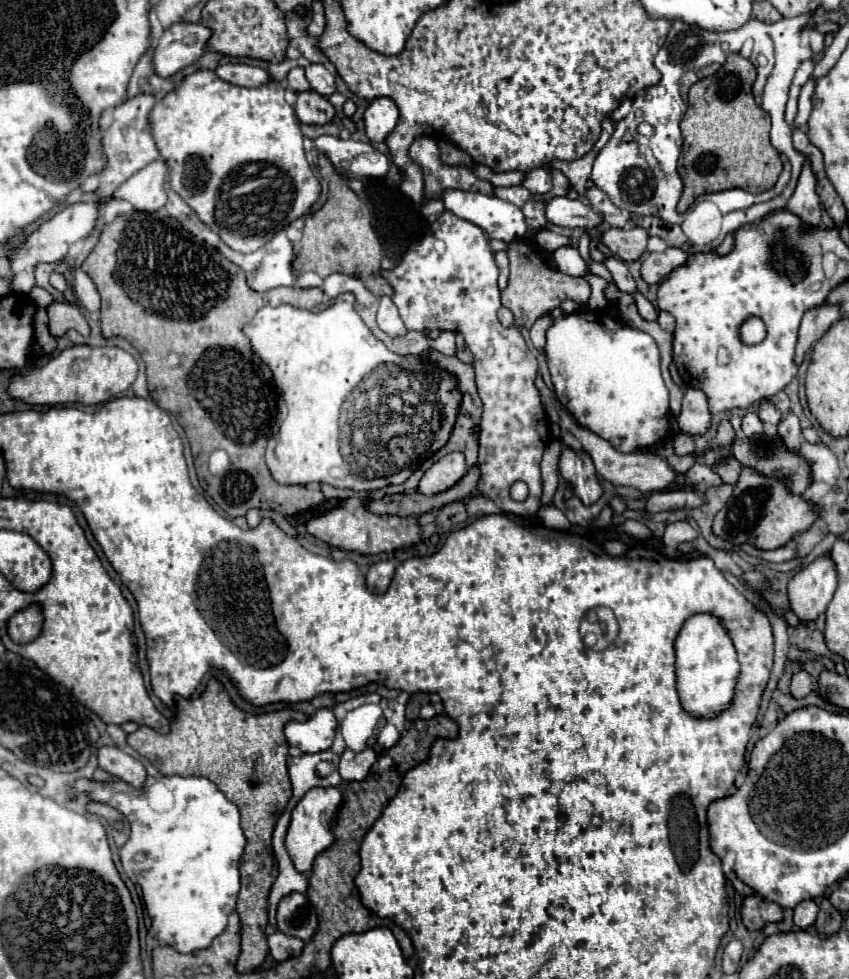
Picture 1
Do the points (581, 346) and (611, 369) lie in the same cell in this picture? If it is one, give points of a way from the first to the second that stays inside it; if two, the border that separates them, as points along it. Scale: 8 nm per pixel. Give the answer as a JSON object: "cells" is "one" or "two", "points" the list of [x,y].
{"cells":"one","points":[[596,358]]}

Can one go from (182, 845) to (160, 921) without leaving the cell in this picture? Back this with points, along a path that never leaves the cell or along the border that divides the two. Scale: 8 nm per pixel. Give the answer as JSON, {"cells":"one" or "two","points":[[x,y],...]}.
{"cells":"one","points":[[167,889]]}

